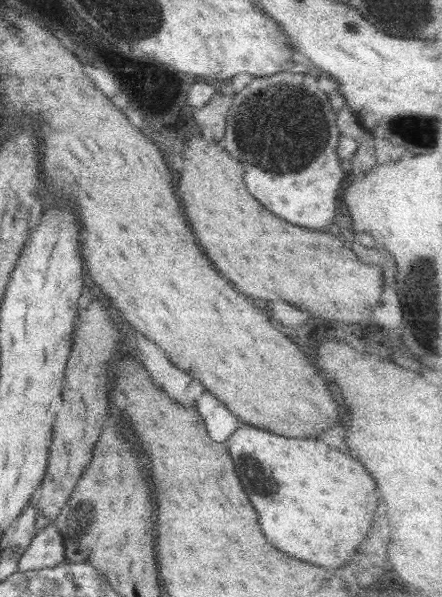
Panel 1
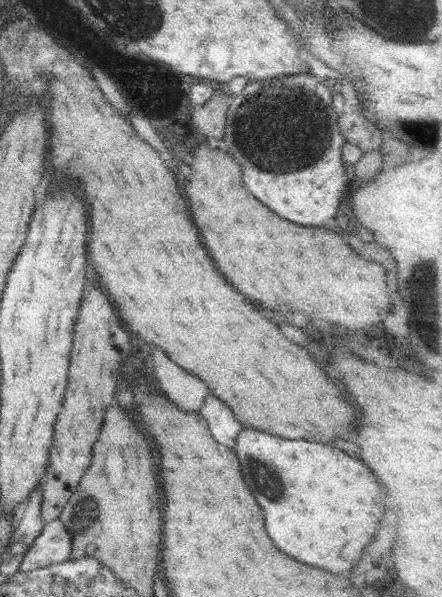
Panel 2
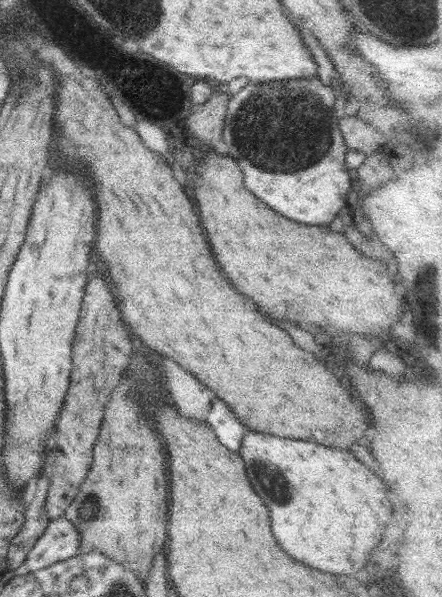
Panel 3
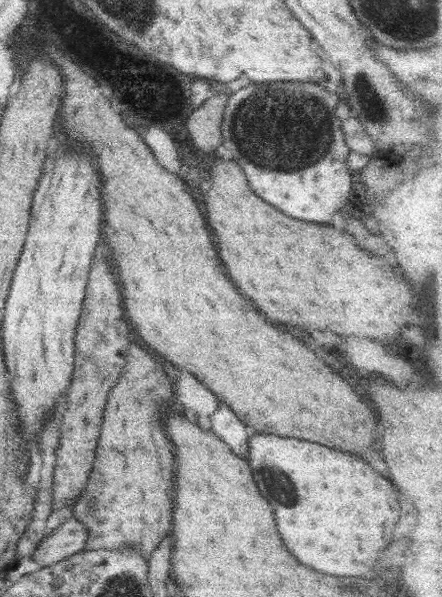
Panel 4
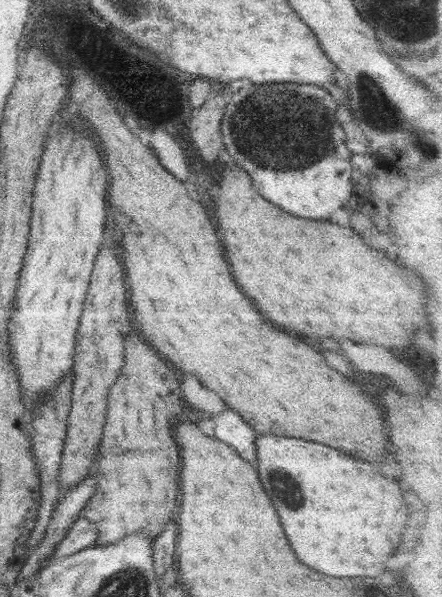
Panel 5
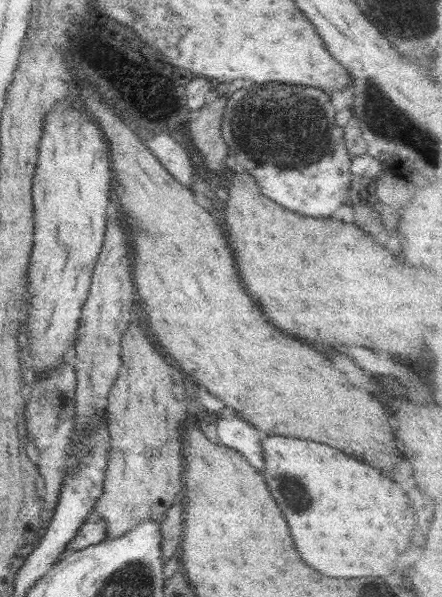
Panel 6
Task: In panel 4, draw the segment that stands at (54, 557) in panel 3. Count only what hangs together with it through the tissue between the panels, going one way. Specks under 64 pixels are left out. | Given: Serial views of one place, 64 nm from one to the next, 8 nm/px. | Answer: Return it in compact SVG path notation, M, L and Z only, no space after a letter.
M70 516L41 540L36 552L32 554L32 559L44 567L60 562L84 551L88 536L88 527Z

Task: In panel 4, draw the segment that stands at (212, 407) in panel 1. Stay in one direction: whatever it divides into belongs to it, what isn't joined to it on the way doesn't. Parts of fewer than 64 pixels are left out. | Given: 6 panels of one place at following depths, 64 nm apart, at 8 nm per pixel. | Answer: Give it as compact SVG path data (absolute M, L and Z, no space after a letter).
M221 401L218 410L211 414L210 421L211 431L230 447L236 456L248 460L248 438L254 435L254 430L250 428L248 432L248 426L242 424L232 409Z

